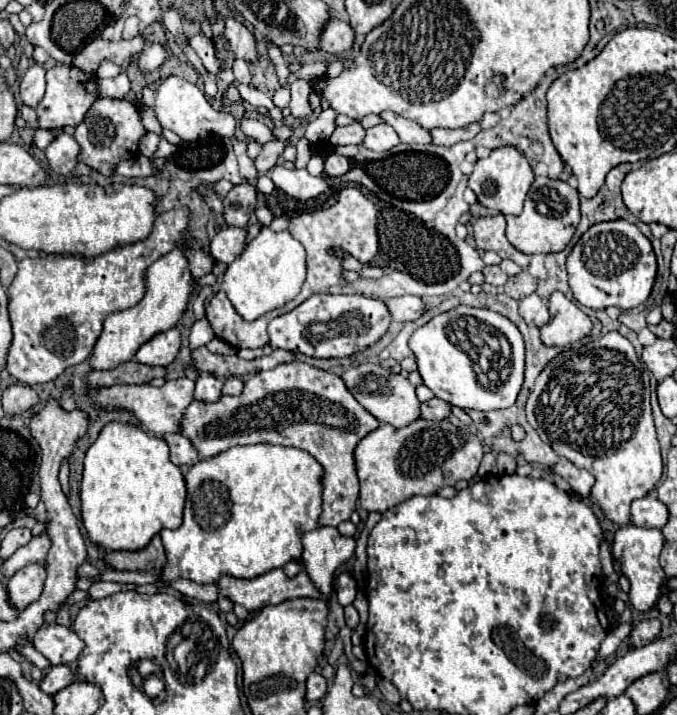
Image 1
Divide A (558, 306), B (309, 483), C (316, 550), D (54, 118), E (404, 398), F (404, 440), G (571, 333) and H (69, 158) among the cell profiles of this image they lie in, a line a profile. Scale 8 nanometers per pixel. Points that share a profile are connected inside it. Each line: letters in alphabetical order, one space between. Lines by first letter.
A G
B
C
D
E
F
H

